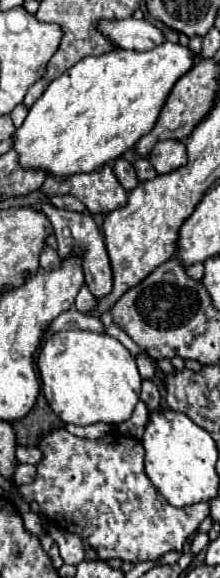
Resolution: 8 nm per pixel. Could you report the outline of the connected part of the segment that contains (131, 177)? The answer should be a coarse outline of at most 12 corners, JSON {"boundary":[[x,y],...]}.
{"boundary":[[129,160],[113,164],[117,180],[127,192],[139,184]]}

